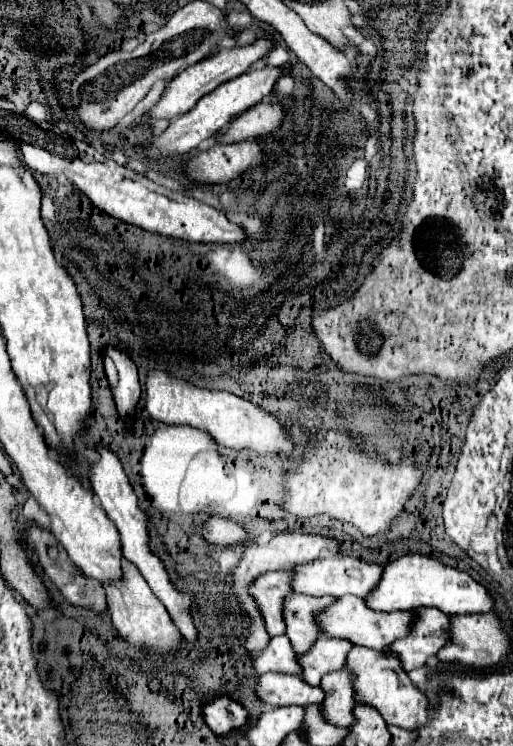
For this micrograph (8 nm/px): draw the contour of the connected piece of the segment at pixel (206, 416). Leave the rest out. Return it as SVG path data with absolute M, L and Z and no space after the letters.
M160 370L150 372L146 378L146 410L154 420L200 428L208 432L218 446L226 446L232 450L246 448L258 452L260 456L290 456L294 452L294 440L276 414L230 392L210 392L206 388L194 388L192 384L170 378L166 372Z

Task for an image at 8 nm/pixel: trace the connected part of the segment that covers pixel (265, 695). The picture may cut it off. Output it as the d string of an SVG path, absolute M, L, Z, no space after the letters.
M262 674L258 678L256 694L262 702L274 704L274 706L310 706L322 702L326 694L322 694L320 686L310 686L308 682L302 682L300 676L288 676L288 674Z

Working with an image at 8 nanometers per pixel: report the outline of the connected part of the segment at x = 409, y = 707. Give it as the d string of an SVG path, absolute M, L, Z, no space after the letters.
M354 646L346 660L348 670L356 674L356 702L374 706L388 724L414 730L418 726L426 726L430 720L430 702L428 696L418 686L414 686L408 672L402 670L400 664L402 662L398 662L394 654L386 654L382 650L366 650L364 646Z

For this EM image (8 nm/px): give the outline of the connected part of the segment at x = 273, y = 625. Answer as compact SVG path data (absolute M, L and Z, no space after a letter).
M290 570L266 572L258 576L258 580L252 584L250 594L260 604L268 634L286 632L286 624L282 622L282 602L286 600L286 594L292 594L292 592L294 590L290 590Z

